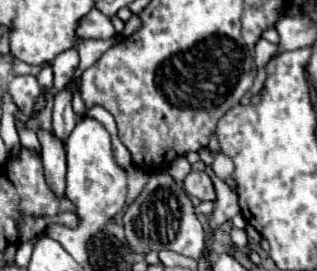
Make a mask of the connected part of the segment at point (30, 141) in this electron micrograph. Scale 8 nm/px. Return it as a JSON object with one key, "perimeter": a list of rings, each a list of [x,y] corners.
{"perimeter":[[[16,118],[16,130],[18,130],[18,136],[20,136],[20,142],[22,146],[26,148],[32,148],[36,152],[40,152],[40,146],[38,146],[38,138],[36,138],[36,132],[30,130],[22,120]]]}

